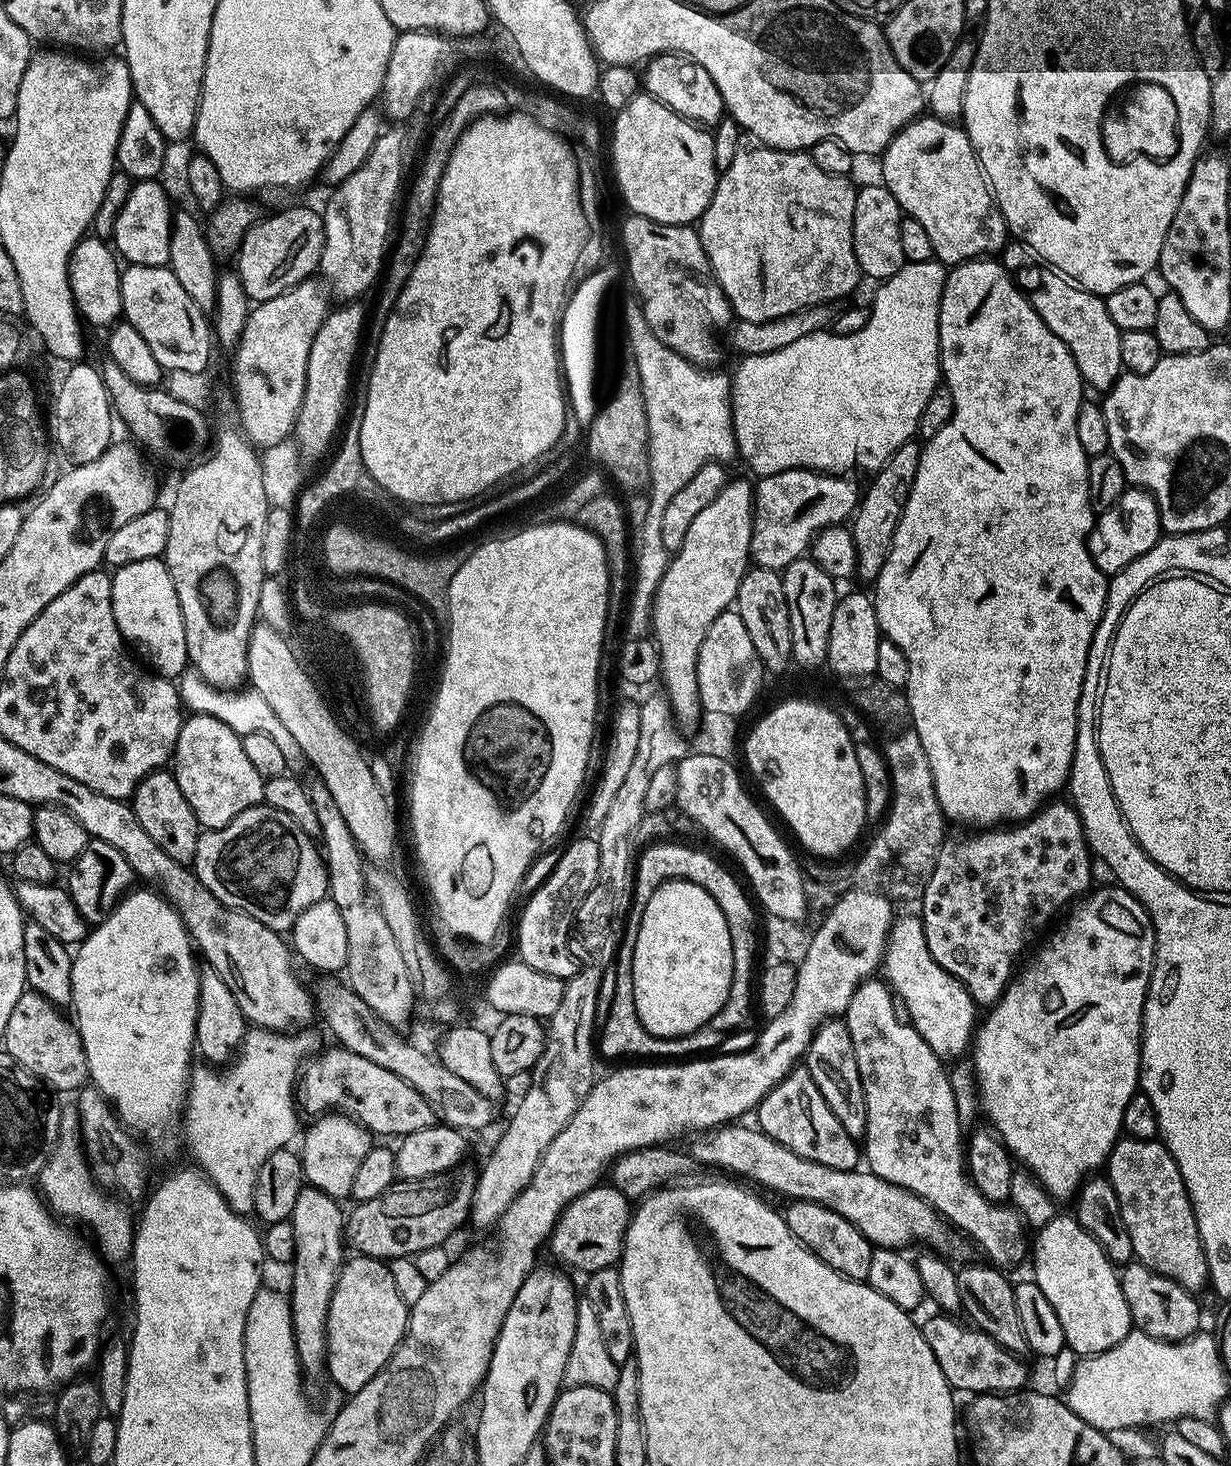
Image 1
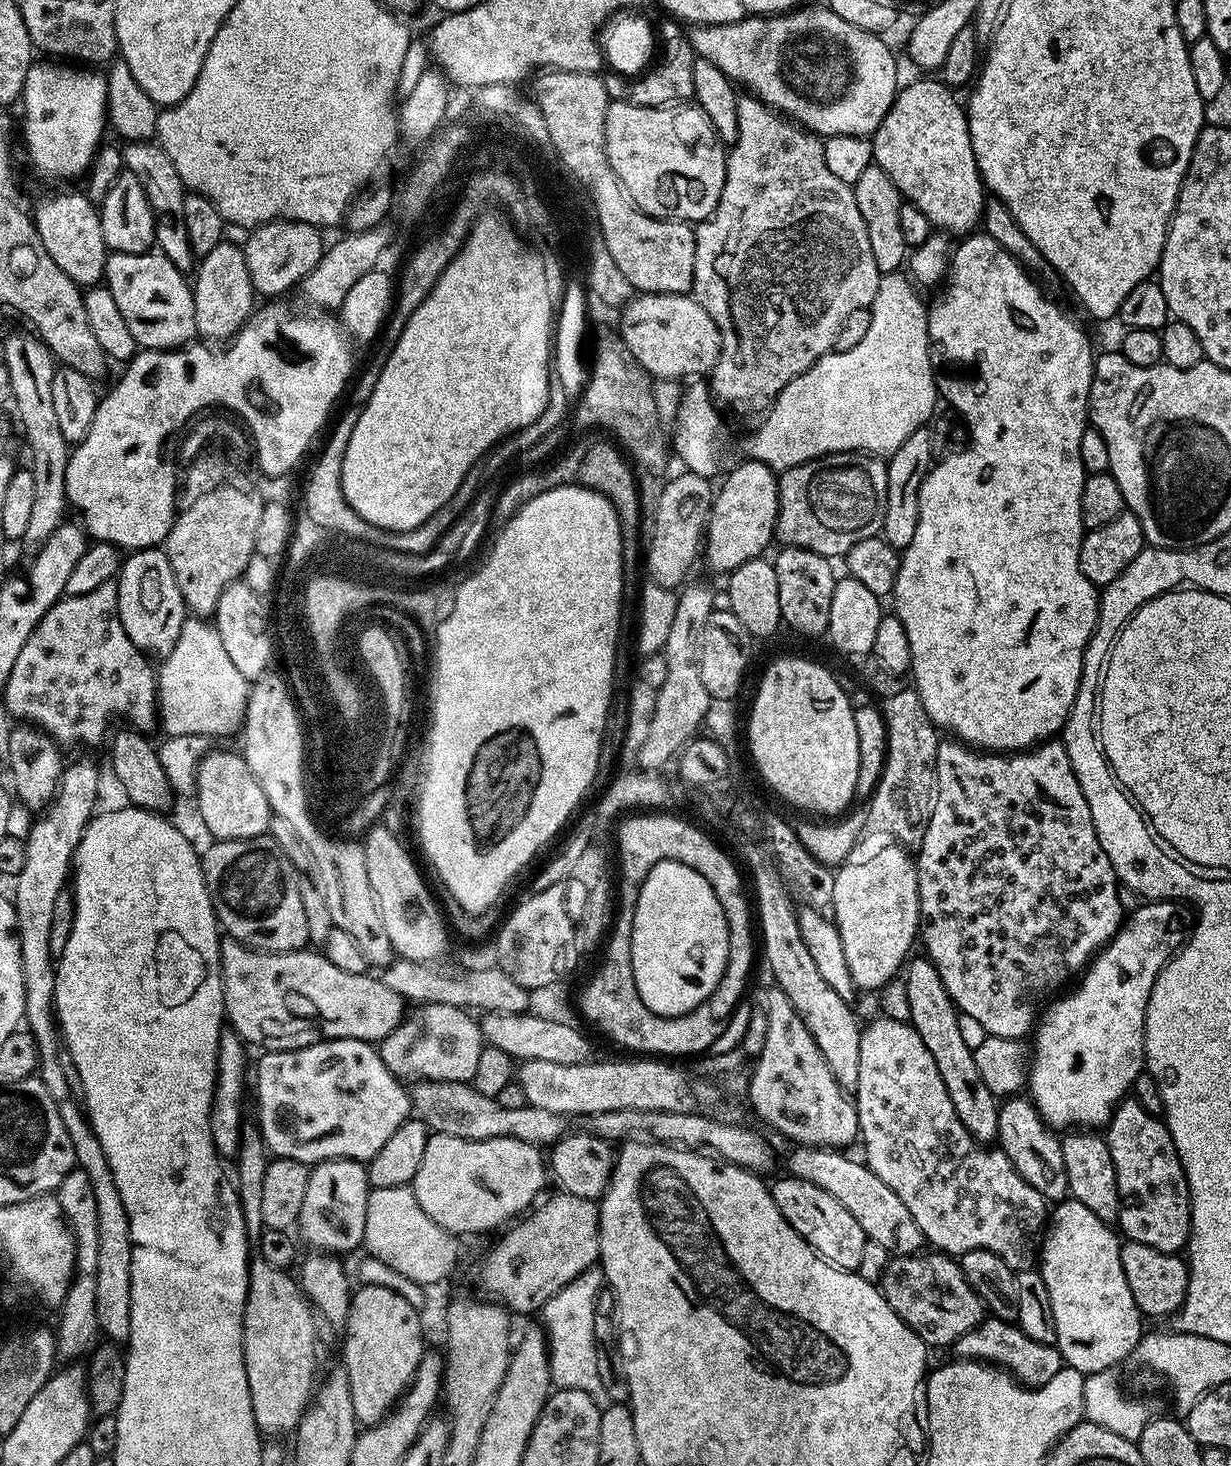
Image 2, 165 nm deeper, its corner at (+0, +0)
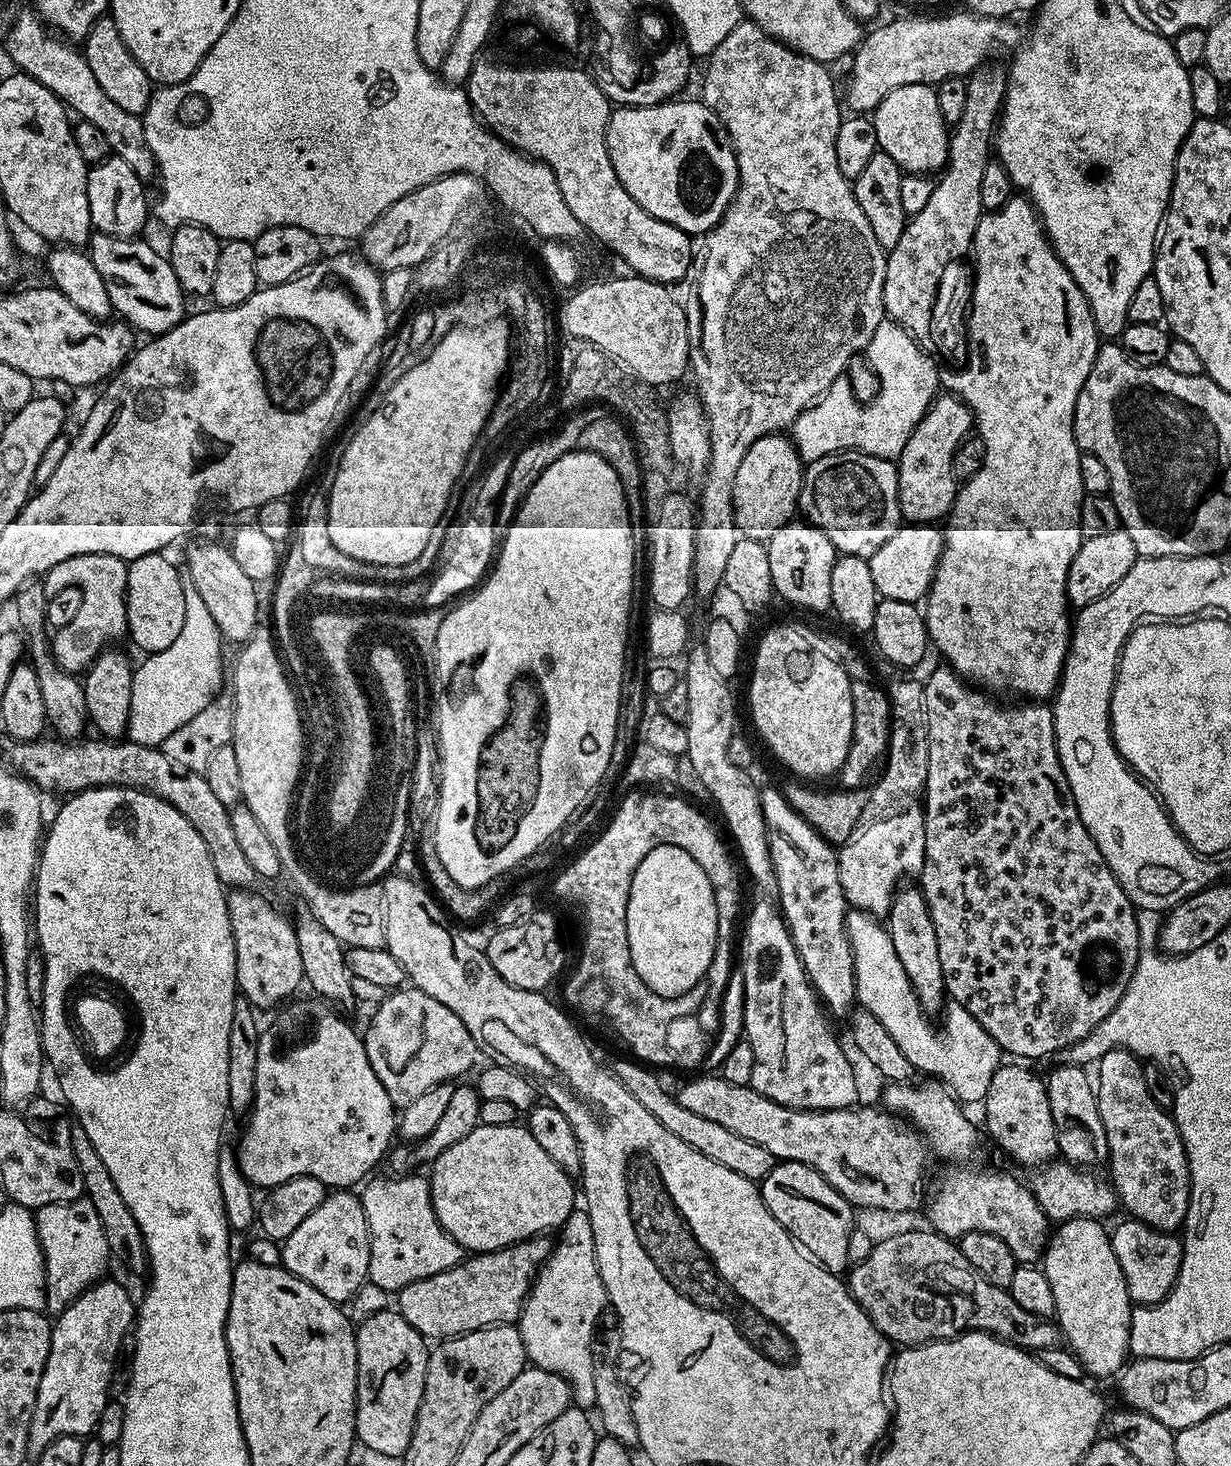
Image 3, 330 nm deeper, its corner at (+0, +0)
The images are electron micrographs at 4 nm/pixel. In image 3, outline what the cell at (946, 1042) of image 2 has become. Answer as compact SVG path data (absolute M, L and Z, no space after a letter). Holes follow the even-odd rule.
M901 887L893 896L892 905L888 907L886 927L890 942L894 942L894 954L898 954L898 962L902 962L906 978L910 978L910 986L922 1012L929 1018L936 1018L944 1012L946 1005L942 961L938 959L938 934L934 934L934 922L930 922L930 910L919 887L907 887Z

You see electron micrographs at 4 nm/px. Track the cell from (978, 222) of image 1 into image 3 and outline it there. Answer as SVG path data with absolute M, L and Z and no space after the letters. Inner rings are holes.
M930 84L898 86L871 113L870 119L876 131L879 151L890 154L901 170L908 174L932 174L943 169L948 161L948 137L950 126L938 110L936 89Z

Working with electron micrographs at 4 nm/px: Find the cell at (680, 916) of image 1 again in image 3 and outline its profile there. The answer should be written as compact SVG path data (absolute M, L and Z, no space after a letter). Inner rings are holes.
M663 844L642 858L630 882L626 934L634 970L654 994L685 996L707 977L718 938L718 910L706 870L686 850Z

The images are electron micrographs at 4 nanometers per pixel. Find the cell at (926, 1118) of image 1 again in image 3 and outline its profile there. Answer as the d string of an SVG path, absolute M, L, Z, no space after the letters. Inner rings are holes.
M932 1078L921 1080L921 1084L888 1084L883 1107L907 1120L923 1136L931 1155L941 1156L948 1163L941 1170L936 1185L930 1188L926 1209L932 1223L929 1224L931 1231L949 1238L959 1238L971 1232L994 1234L1010 1246L1010 1254L1014 1254L1017 1265L1036 1264L1048 1247L1050 1221L1033 1198L1031 1187L1008 1172L983 1168L976 1161L980 1156L981 1129L972 1125L960 1100L944 1084Z

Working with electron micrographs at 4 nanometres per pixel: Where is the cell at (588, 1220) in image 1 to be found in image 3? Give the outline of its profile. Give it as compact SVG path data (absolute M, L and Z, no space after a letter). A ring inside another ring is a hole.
M541 1234L500 1248L496 1252L477 1252L461 1259L460 1263L454 1265L453 1268L447 1268L433 1276L410 1282L395 1293L395 1311L400 1312L402 1318L406 1318L406 1322L410 1322L410 1326L414 1326L414 1330L418 1330L418 1334L422 1334L429 1342L448 1340L452 1336L461 1336L495 1324L516 1324L520 1319L524 1299L528 1297L528 1291L532 1288L536 1273L540 1271L540 1267L552 1253L554 1244L551 1239L549 1241L548 1239L547 1235Z

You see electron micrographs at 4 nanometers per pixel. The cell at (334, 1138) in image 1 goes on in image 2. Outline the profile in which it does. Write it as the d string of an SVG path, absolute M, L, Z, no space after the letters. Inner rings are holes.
M323 1160L310 1171L310 1182L306 1182L306 1198L302 1201L302 1210L298 1221L300 1236L309 1244L309 1249L320 1254L341 1254L358 1249L364 1242L366 1230L366 1202L370 1185L368 1169L358 1160Z

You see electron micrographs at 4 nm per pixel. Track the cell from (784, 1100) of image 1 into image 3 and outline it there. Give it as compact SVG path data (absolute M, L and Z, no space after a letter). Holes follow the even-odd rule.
M760 900L752 908L748 921L742 924L742 939L738 944L738 960L745 978L745 1006L743 1039L754 1050L754 1074L751 1087L758 1094L770 1098L787 1108L805 1108L811 1112L850 1108L857 1103L860 1088L856 1085L856 1072L848 1061L842 1045L828 1026L825 1011L808 982L802 962L792 945L784 917L777 905Z

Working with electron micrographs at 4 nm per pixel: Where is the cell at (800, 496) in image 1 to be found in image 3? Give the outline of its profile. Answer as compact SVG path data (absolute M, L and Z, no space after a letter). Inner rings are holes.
M831 452L828 456L809 460L800 487L798 512L807 523L813 524L826 534L826 538L830 538L840 556L872 556L878 546L890 542L890 538L894 538L894 534L902 527L896 464L865 452Z

